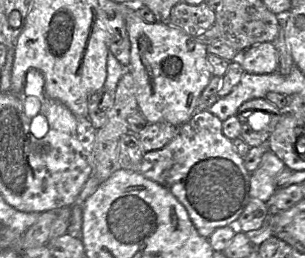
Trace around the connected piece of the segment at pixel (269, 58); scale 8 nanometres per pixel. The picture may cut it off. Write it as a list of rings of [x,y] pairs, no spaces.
[[[273,42],[255,44],[240,53],[239,63],[244,72],[270,74],[277,71],[277,50]]]

